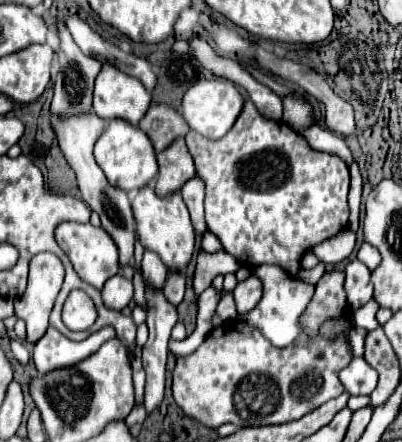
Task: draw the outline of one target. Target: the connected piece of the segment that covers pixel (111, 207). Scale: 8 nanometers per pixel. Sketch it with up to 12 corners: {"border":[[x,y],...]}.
{"border":[[94,113],[52,115],[82,199],[132,265],[136,237],[126,191],[112,187],[92,153],[104,131]]}

